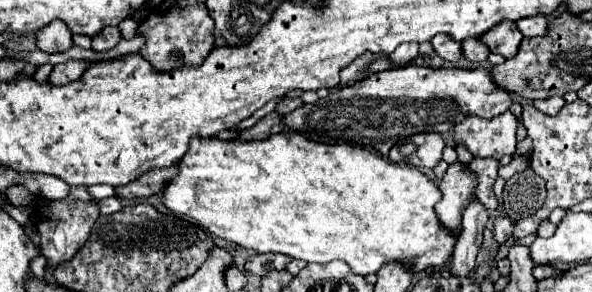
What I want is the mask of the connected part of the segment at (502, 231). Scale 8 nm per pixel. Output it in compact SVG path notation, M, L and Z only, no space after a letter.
M497 216L497 220L495 220L495 230L493 230L495 242L497 242L497 244L503 244L505 240L509 240L511 232L513 232L513 222L511 222L509 218L505 218L505 216Z

